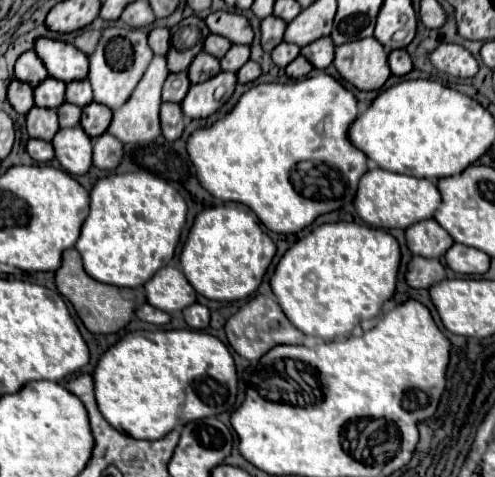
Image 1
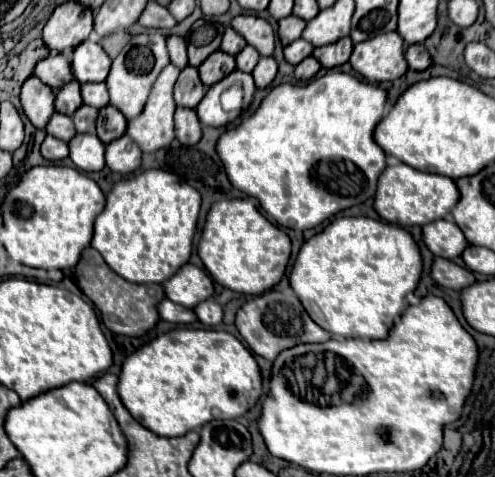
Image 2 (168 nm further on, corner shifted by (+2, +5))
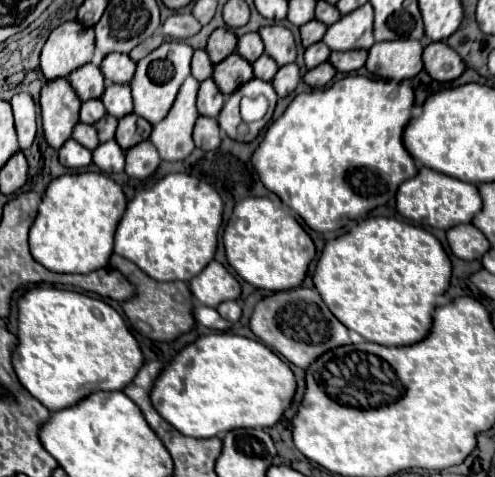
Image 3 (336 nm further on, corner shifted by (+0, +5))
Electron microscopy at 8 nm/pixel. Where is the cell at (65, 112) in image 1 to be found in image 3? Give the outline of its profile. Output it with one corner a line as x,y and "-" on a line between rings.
105,114
101,120
97,120
97,136
101,142
107,142
107,140
113,140
113,134
115,134
115,128
117,128
117,118
115,116
109,116

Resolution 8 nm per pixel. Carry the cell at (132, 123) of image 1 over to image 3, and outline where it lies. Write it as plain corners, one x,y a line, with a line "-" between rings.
187,76
165,120
153,124
151,128
149,140
153,142
153,146
157,148
163,160
183,160
195,148
191,140
191,132
199,116
195,108
197,90
199,90
199,82
193,80
193,76

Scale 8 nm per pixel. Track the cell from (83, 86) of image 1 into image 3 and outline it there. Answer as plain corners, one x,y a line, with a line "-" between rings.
109,84
105,88
105,92
101,94
101,102
105,104
107,114
117,116
117,118
121,118
133,110
131,90
127,84

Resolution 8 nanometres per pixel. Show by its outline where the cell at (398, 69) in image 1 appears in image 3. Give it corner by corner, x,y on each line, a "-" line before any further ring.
431,42
425,46
423,68
431,78
439,82
451,82
459,78
465,70
459,54
451,50
445,42

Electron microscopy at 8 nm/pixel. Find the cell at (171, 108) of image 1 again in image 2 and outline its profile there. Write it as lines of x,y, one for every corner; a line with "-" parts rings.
177,108
175,112
175,134
177,140
185,146
195,146
201,138
201,122
195,110
187,110
187,108

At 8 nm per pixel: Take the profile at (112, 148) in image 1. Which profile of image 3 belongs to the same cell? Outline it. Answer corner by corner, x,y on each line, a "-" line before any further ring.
143,140
141,144
135,144
133,148
125,150
125,172
131,178
147,178
151,176
159,166
159,154
155,146
149,140

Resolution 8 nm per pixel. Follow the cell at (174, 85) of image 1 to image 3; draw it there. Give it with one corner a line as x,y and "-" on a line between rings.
203,80
199,82
199,92
197,92
197,110
201,116
209,116
209,118
217,118
217,112
221,110
225,102
225,96
219,92
219,88
215,86
215,82

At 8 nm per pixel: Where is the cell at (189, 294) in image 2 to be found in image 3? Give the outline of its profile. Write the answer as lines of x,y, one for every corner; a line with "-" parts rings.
209,262
207,268
189,282
189,290
197,302
215,308
225,300
235,300
241,286
223,264

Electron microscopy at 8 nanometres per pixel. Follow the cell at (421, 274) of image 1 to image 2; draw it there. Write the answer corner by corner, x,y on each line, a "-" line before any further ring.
435,258
431,276
437,284
441,284
445,288
453,288
453,290
463,290
463,288
477,282
477,278
471,270
461,268
461,266
457,266
457,264
453,264
451,260
445,260
445,258

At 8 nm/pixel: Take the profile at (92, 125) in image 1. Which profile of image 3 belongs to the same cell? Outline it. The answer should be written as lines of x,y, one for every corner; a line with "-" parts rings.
127,114
123,118
119,118
117,124
117,132
115,132
115,140
117,144
121,144
123,150
143,142
151,132
151,124
147,120
143,120
141,116
135,114

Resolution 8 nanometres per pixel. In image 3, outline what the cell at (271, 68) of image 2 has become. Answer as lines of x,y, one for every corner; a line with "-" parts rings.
285,64
277,70
277,76
273,76
271,84
279,96
287,96
289,92
295,90
295,86
299,84
299,78
301,74
299,74
297,64

